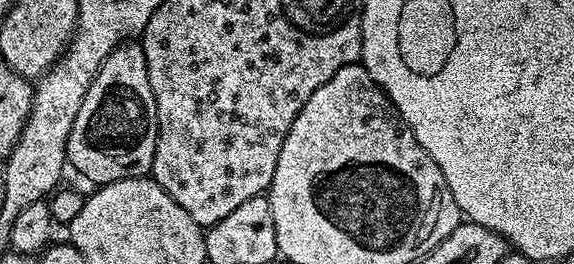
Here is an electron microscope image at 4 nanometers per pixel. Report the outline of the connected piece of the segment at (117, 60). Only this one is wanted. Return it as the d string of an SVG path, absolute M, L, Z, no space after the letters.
M123 42L102 62L93 84L86 91L78 116L70 129L67 163L72 168L76 167L92 186L148 176L154 162L157 134L156 103L150 90L144 45L140 42Z

